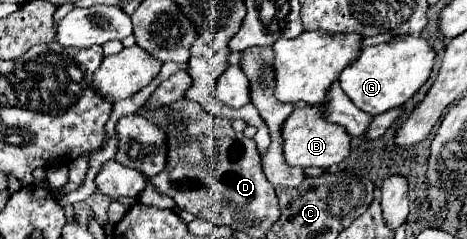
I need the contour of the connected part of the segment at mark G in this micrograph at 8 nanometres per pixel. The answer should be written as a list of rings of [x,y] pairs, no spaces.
[[[414,35],[398,37],[398,41],[364,47],[360,57],[348,65],[340,75],[340,87],[348,95],[348,99],[362,111],[370,115],[386,113],[388,109],[404,105],[428,79],[434,65],[434,49],[432,45]]]

